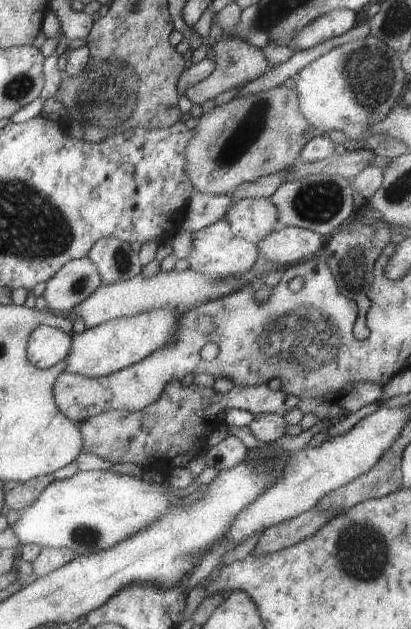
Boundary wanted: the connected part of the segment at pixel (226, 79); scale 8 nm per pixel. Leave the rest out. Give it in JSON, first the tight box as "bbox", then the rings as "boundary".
{"bbox":[185,38,275,106],"boundary":[[[225,38],[225,40],[213,44],[212,48],[217,52],[217,62],[213,72],[204,81],[194,84],[185,91],[185,95],[189,97],[189,100],[200,106],[207,100],[211,100],[211,98],[215,99],[221,92],[245,86],[275,67],[274,64],[269,63],[260,48],[251,46],[241,39]]]}

